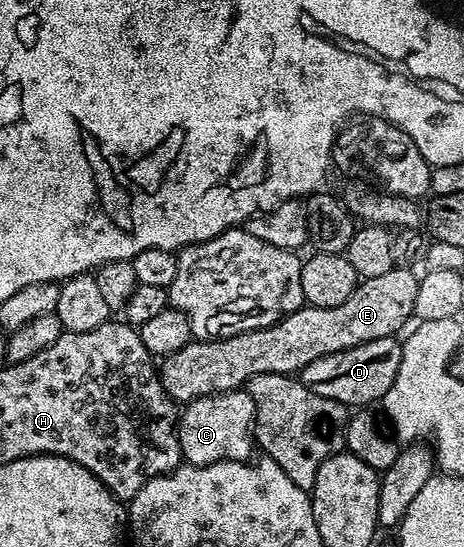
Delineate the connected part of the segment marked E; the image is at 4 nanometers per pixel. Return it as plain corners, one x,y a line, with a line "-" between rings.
396,266
389,270
389,274
360,279
353,294
349,294
341,306
329,309
304,306
282,316
275,324
254,328
224,340
192,339
190,344
162,361
157,375
172,400
186,402
211,396
214,392
242,389
257,374
285,376
302,373
309,362
325,354
337,354
377,338
395,336
399,331
402,333
408,327
407,319
410,321
415,311
418,285
419,276
416,273

